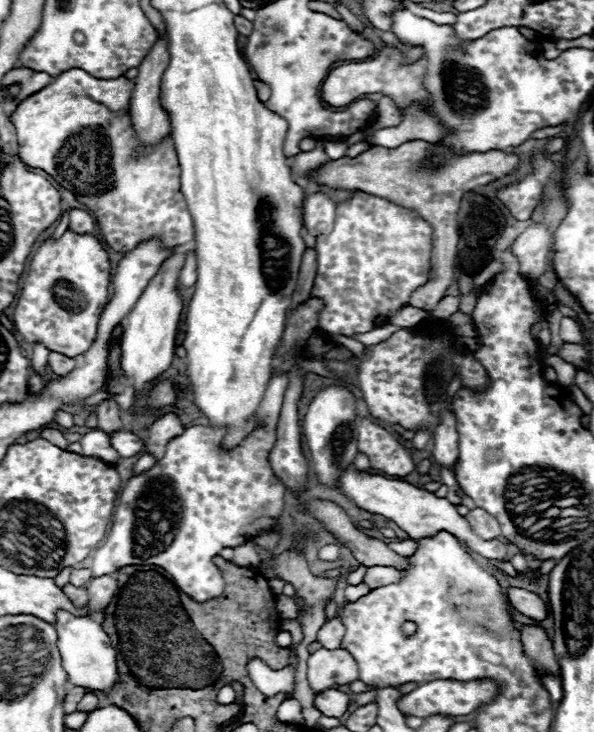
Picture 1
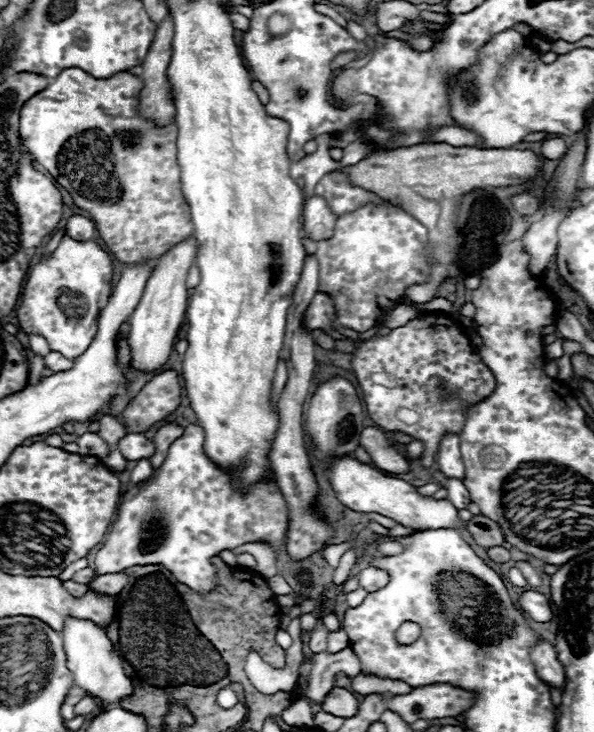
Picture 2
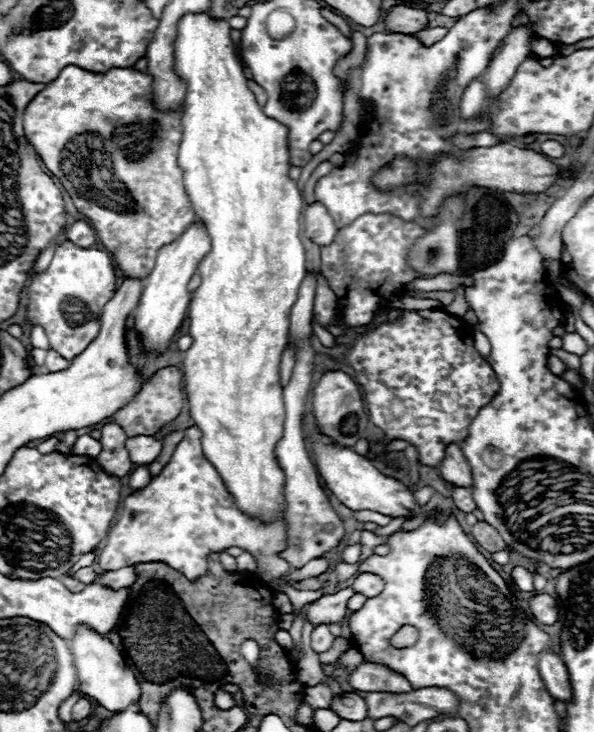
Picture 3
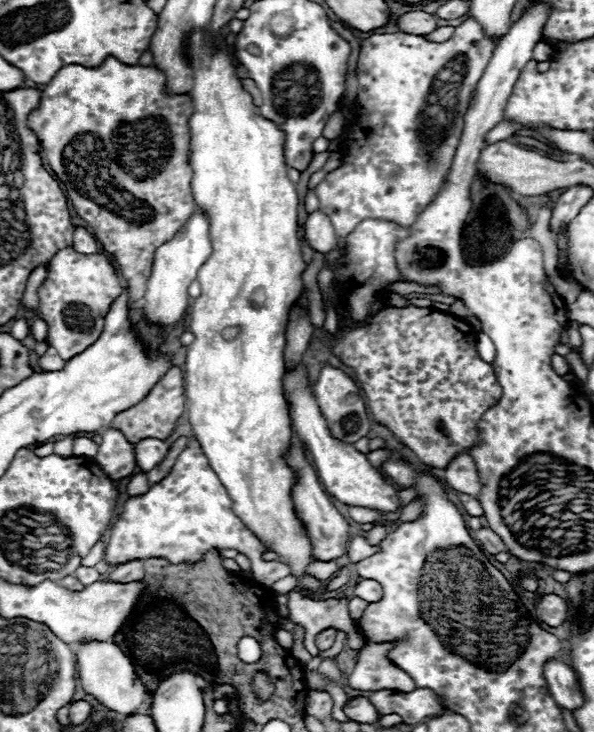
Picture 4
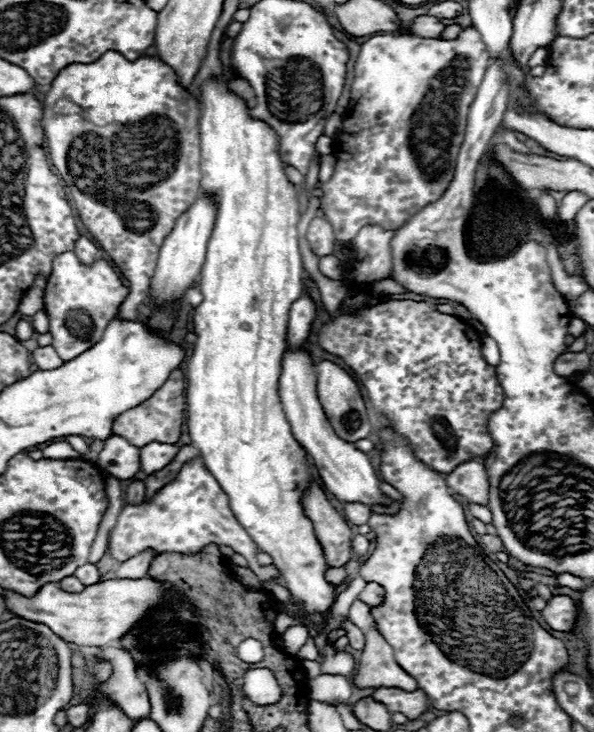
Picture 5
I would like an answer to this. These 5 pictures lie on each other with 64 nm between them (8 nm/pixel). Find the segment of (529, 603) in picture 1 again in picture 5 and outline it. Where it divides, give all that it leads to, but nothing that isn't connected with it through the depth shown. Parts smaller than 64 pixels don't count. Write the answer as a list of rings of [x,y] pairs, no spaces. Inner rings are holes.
[[[554,596],[542,612],[552,630],[572,632],[578,618],[578,604],[570,596]]]

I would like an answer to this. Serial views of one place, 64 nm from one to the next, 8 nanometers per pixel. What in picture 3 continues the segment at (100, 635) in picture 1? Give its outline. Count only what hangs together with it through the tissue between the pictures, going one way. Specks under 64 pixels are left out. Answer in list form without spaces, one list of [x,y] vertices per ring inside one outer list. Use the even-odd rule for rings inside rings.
[[[78,628],[76,636],[70,640],[70,652],[74,656],[78,688],[86,696],[94,698],[100,706],[104,706],[110,712],[122,712],[138,702],[140,684],[134,672],[130,668],[126,670],[124,656],[108,638],[102,638],[96,632],[90,632],[90,628]]]

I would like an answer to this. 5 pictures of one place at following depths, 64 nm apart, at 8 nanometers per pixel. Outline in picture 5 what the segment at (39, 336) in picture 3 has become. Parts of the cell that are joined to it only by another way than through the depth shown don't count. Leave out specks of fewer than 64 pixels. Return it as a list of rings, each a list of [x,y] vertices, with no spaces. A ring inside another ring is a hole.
[[[44,310],[36,312],[36,314],[32,316],[32,326],[34,326],[34,330],[36,330],[38,334],[44,334],[44,332],[48,330],[48,326],[50,326],[50,320],[48,320],[48,314],[46,314]]]

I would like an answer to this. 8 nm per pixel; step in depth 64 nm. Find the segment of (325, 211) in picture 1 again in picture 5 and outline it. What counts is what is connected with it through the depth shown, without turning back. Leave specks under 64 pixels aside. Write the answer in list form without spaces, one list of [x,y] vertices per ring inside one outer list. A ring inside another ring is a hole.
[[[316,216],[312,222],[310,222],[310,228],[306,232],[306,240],[308,240],[308,246],[310,250],[316,254],[316,256],[330,256],[332,250],[334,250],[334,230],[330,226],[328,220]]]

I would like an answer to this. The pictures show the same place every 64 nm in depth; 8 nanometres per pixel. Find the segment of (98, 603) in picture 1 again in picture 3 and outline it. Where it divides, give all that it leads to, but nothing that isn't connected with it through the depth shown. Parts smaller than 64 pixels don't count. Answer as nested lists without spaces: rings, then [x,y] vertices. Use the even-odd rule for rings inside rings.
[[[124,566],[124,568],[118,568],[118,570],[110,570],[110,572],[104,572],[100,576],[100,582],[110,586],[110,588],[124,588],[124,586],[130,586],[134,580],[136,580],[134,566]]]

